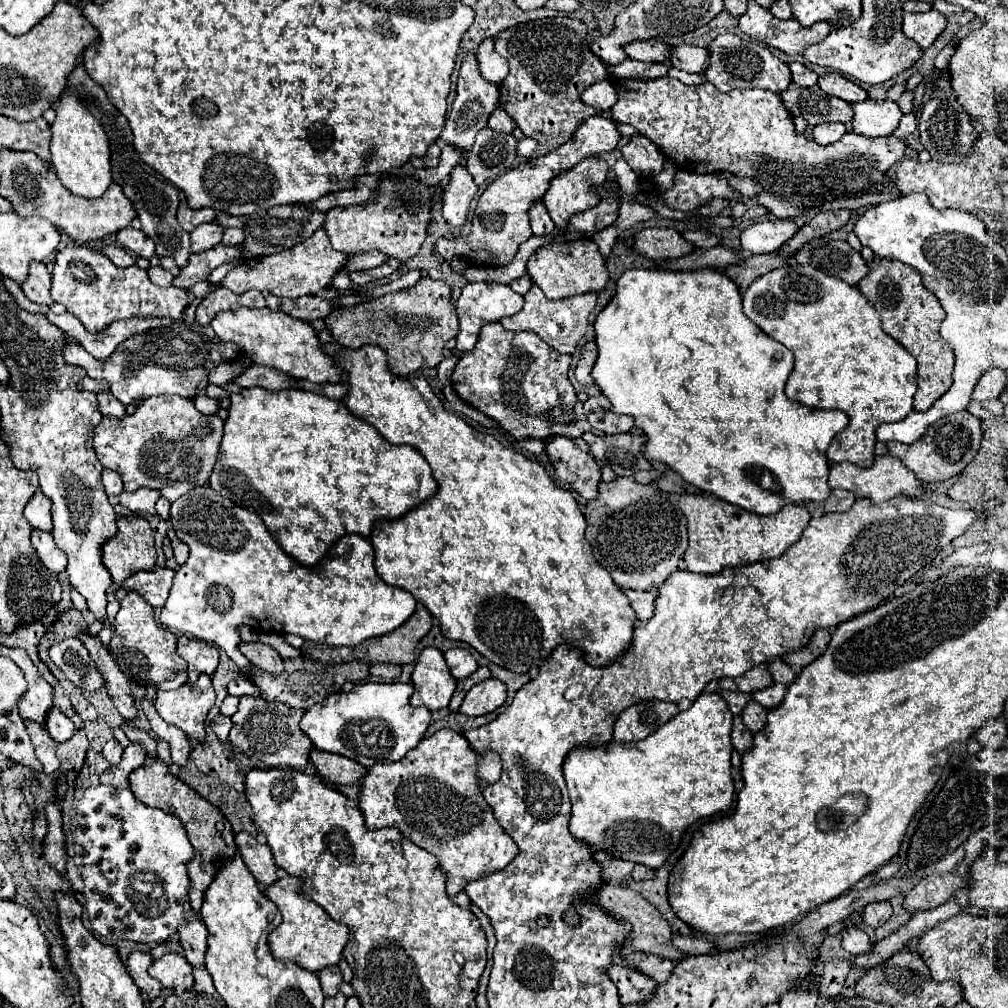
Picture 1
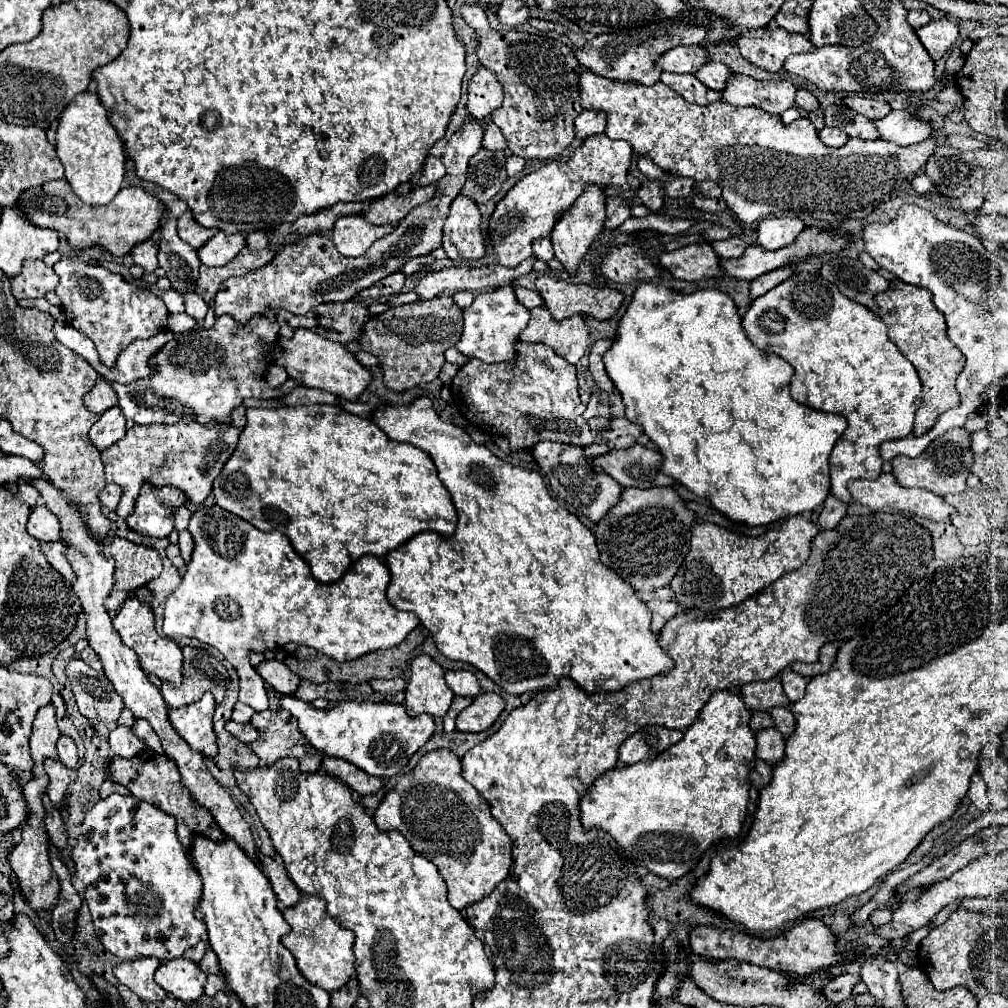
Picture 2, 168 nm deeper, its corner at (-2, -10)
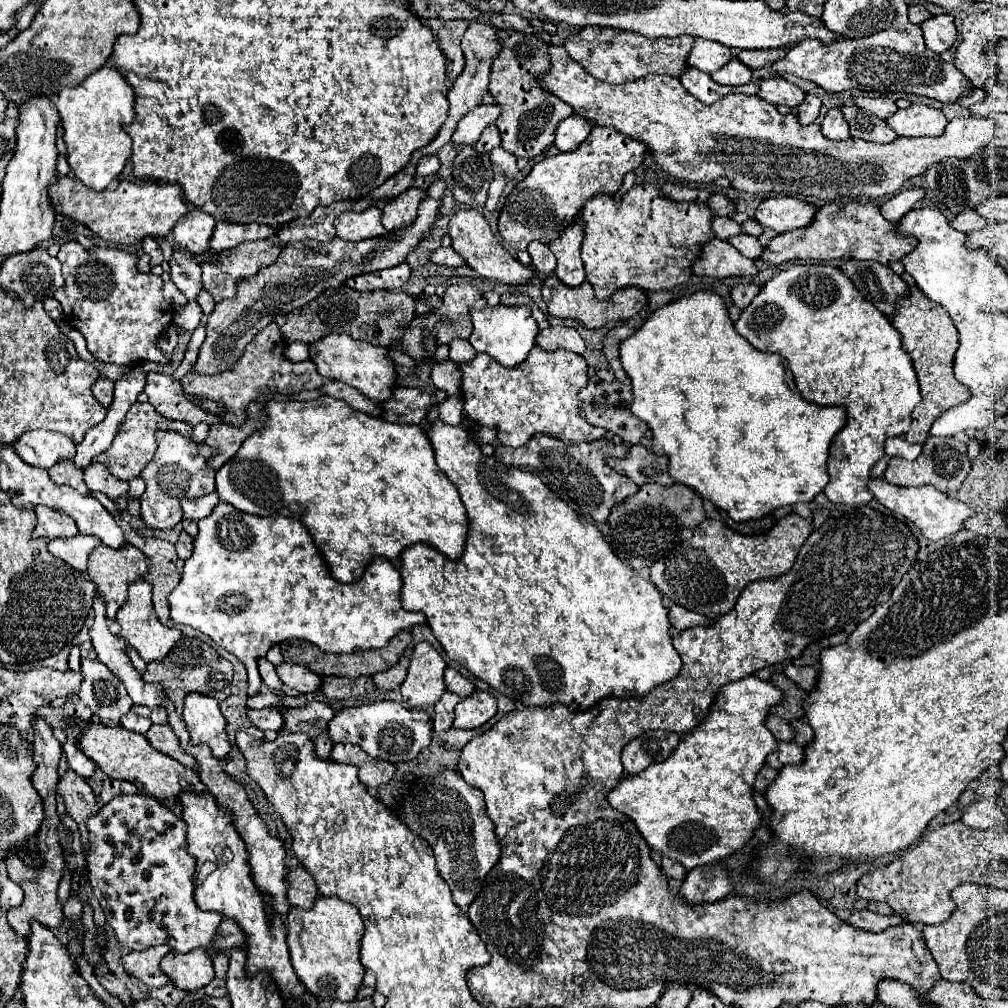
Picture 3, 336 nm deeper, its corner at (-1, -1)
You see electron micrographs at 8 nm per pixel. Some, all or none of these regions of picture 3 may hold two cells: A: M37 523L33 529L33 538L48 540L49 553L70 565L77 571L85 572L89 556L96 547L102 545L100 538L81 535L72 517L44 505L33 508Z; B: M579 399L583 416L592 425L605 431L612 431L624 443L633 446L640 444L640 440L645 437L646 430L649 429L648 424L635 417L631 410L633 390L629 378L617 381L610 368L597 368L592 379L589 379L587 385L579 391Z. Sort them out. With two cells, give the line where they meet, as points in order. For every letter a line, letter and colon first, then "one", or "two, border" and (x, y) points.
A: two, border (79, 534), (63, 537), (48, 540)
B: one

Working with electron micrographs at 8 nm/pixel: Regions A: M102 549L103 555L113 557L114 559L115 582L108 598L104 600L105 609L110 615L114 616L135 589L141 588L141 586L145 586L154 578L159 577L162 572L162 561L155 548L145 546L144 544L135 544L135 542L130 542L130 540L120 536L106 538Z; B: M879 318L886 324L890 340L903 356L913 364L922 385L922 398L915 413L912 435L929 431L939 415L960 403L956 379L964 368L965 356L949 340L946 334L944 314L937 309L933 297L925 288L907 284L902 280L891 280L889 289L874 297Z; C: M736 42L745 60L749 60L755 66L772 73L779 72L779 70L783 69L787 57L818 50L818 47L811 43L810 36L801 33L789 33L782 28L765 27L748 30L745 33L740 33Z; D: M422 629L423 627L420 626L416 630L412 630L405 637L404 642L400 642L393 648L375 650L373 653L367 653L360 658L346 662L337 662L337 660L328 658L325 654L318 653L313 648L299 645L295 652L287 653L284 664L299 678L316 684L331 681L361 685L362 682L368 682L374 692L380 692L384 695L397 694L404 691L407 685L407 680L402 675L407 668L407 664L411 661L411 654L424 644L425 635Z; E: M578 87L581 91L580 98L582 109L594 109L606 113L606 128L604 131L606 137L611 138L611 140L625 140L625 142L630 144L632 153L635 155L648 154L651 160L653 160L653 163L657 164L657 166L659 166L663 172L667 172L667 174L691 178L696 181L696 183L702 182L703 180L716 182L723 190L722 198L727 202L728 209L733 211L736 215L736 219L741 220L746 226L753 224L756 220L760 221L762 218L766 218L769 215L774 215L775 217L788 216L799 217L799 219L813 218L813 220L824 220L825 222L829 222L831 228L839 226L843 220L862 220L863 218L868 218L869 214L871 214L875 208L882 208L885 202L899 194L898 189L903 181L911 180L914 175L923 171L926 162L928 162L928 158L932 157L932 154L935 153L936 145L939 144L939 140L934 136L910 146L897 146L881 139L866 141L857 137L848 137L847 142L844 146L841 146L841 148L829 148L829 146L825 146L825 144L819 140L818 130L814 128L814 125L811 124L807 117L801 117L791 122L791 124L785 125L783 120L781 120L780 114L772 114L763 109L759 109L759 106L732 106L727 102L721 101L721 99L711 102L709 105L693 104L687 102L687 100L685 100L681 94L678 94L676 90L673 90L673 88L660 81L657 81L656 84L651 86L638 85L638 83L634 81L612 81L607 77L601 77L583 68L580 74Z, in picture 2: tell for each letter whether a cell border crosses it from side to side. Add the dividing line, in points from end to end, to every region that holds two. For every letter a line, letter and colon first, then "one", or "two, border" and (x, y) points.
A: one
B: one
C: one
D: two, border (401, 676), (398, 675), (390, 678), (374, 677), (370, 682)
E: one

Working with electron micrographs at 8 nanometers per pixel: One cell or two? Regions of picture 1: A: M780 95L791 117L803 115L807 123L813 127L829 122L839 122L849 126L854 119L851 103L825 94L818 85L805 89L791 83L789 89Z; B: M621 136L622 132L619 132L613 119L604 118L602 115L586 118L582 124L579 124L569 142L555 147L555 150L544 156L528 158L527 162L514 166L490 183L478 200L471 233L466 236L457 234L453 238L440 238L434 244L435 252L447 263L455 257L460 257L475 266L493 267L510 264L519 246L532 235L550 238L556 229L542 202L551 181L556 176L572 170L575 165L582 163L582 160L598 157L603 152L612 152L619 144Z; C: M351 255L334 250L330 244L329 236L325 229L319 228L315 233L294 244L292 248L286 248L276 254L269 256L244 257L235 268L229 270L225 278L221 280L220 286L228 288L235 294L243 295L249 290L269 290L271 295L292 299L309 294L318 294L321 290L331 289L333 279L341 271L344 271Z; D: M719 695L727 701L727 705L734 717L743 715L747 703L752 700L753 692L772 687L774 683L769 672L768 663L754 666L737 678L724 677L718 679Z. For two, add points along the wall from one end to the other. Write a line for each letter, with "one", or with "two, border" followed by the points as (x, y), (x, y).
A: one
B: two, border (541, 201), (538, 200), (529, 208), (529, 226), (532, 234)
C: one
D: two, border (721, 689), (750, 692), (752, 694)

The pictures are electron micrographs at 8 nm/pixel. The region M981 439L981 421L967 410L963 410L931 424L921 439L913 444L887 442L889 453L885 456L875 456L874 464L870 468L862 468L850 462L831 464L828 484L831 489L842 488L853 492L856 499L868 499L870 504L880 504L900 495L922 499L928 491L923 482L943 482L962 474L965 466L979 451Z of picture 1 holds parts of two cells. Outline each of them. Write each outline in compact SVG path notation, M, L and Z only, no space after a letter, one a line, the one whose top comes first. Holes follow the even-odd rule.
M963 410L940 418L931 424L921 439L913 444L890 441L886 443L891 456L899 458L922 482L943 482L963 473L965 466L975 458L982 439L981 421L973 414Z
M887 454L885 456L875 456L873 466L862 468L850 462L830 465L830 474L828 484L831 489L842 488L855 494L856 499L865 498L870 500L870 504L880 504L895 496L906 496L922 499L928 488L923 486L922 480L919 480L911 470L903 465L903 462L895 456Z

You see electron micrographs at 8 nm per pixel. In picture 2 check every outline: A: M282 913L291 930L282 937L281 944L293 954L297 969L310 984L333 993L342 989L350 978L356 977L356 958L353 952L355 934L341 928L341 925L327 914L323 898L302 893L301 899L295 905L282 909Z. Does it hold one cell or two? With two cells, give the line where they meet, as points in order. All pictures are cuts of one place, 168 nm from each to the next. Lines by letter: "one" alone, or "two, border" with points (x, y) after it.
A: one

